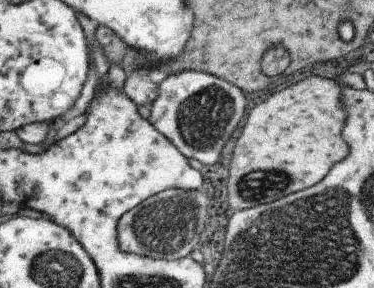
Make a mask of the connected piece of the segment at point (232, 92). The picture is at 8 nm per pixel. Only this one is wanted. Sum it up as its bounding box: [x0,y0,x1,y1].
[150,70,249,166]

